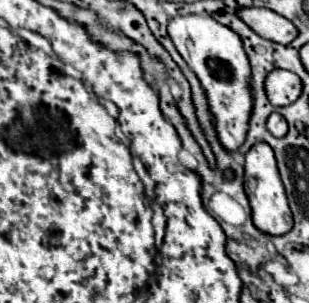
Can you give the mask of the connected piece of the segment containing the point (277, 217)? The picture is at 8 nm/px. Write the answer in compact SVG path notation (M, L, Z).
M256 143L246 155L244 163L244 191L252 207L252 223L256 229L260 229L266 235L284 235L292 229L292 213L284 195L284 185L280 181L278 169L276 169L276 159L266 143Z

